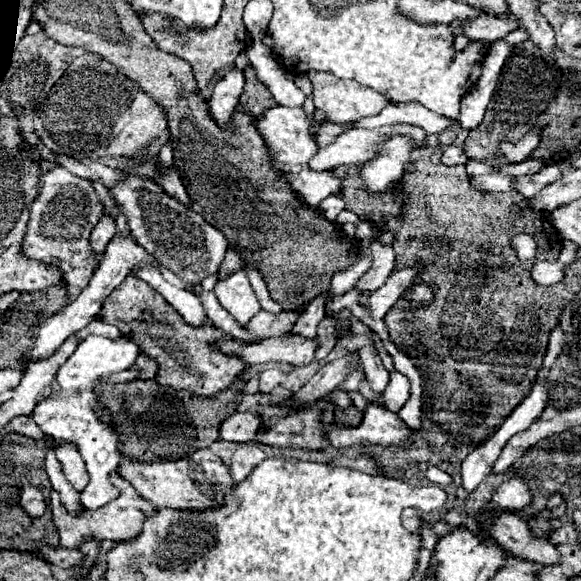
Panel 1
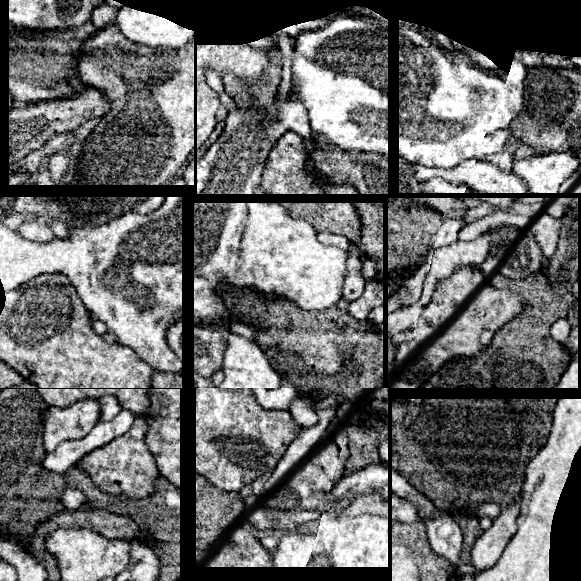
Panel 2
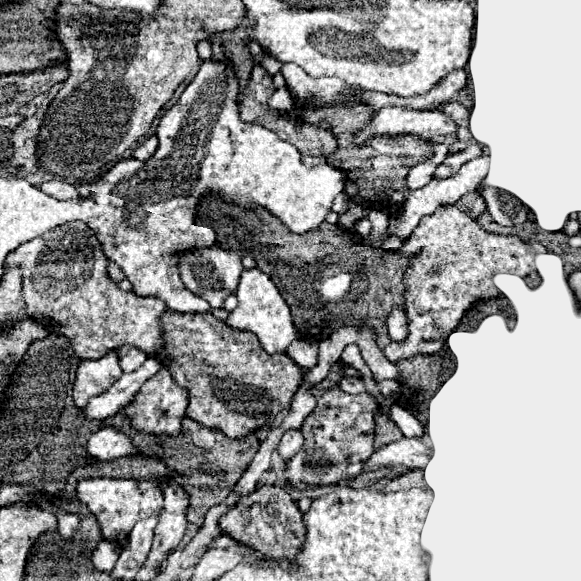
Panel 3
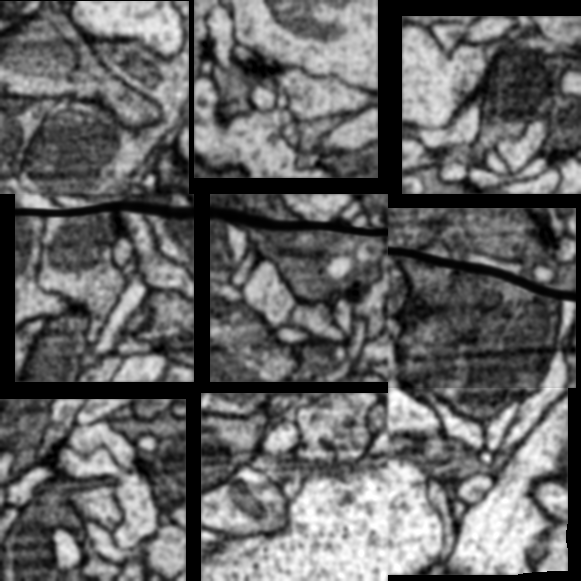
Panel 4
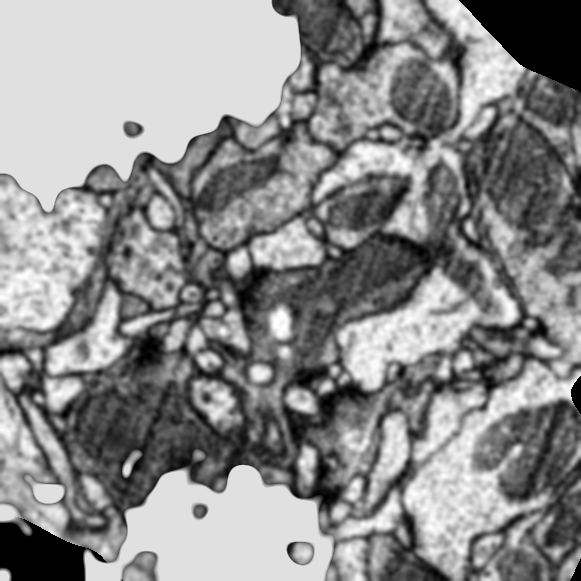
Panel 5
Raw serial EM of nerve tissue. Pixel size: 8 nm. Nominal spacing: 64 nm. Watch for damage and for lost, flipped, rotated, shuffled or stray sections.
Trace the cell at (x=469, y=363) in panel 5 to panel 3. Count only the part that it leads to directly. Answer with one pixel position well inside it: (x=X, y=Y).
(x=282, y=101)

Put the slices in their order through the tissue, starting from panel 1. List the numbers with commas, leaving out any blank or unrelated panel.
1, 4, 5, 3, 2

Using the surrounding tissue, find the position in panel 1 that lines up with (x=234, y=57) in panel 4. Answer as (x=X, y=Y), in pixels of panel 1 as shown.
(x=269, y=50)

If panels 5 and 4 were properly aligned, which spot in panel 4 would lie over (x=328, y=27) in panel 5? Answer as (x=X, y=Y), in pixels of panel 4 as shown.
(x=53, y=357)

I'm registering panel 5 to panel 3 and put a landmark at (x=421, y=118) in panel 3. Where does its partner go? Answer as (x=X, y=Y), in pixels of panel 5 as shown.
(x=384, y=491)

